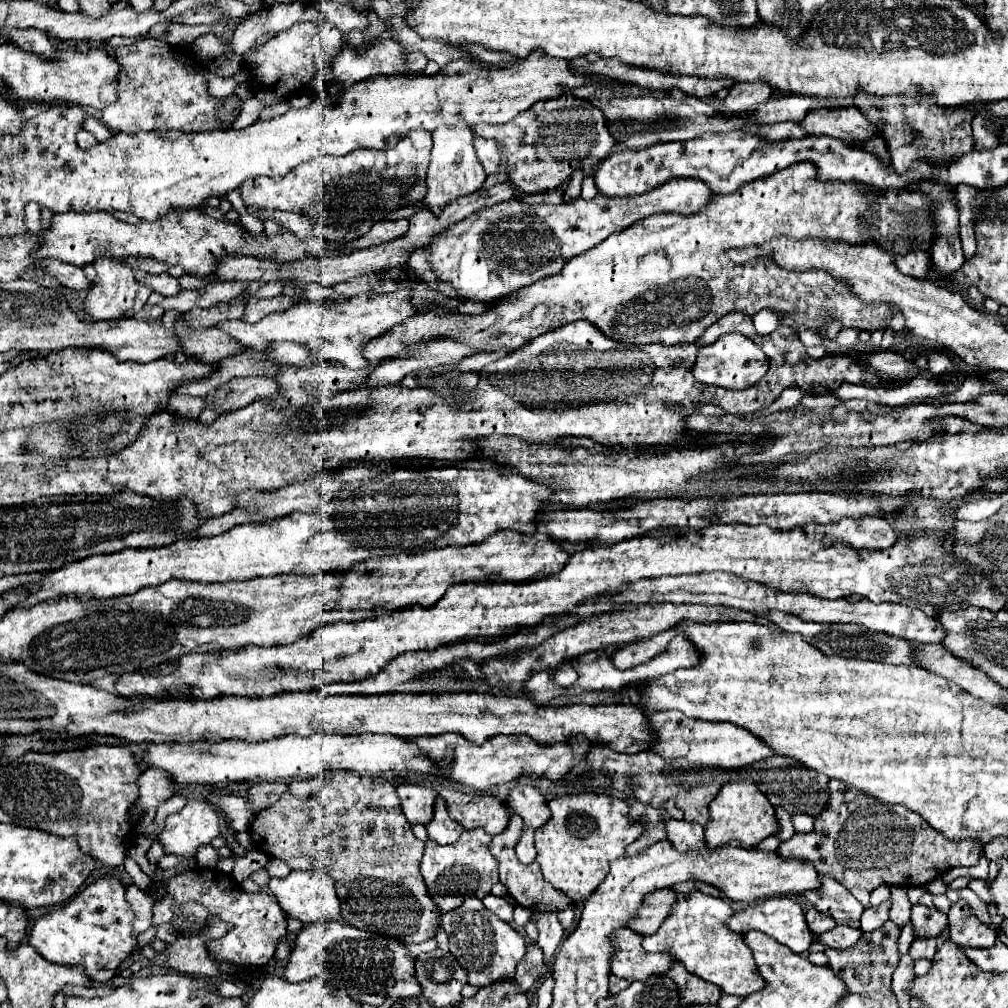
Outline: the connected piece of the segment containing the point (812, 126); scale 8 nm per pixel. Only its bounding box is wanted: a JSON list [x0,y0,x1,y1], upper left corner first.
[799,106,881,142]

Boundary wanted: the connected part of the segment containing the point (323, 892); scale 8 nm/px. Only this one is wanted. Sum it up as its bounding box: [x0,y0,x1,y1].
[269,870,339,924]

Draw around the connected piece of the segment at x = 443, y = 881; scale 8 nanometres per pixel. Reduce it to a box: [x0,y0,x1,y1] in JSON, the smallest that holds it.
[419,828,499,914]

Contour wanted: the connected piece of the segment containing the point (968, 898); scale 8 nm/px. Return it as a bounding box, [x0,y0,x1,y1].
[957,888,991,926]

